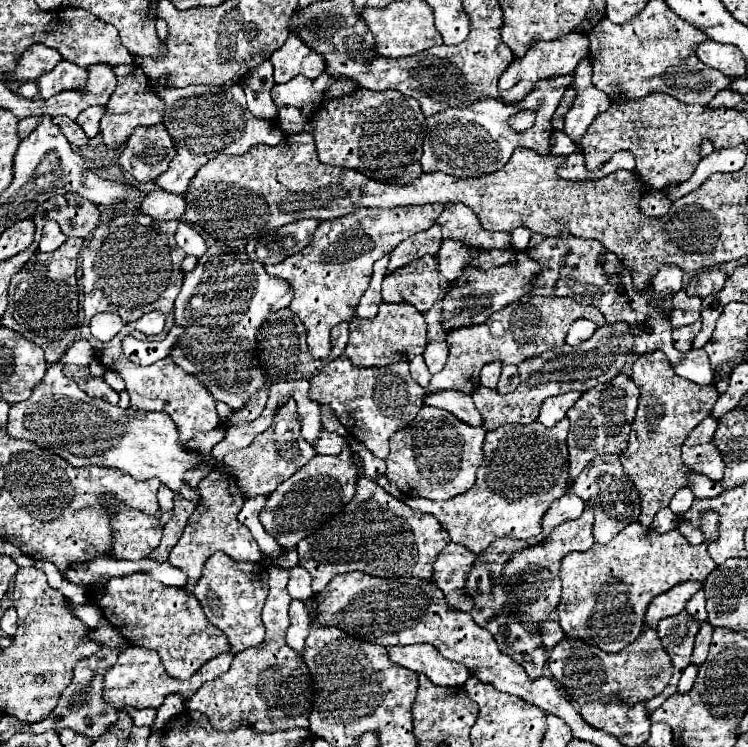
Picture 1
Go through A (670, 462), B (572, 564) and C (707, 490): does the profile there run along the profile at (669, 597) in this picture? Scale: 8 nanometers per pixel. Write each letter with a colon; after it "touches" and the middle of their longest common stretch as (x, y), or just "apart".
A: apart
B: touches (663, 593)
C: apart

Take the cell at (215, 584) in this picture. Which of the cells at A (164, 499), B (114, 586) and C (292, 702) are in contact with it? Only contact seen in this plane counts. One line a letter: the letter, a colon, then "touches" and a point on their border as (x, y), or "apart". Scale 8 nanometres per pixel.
A: apart
B: touches (210, 621)
C: touches (261, 614)

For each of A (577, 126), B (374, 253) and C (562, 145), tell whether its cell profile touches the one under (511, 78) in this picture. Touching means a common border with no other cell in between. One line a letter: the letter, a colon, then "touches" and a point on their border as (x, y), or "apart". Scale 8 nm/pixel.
A: touches (578, 62)
B: apart
C: apart

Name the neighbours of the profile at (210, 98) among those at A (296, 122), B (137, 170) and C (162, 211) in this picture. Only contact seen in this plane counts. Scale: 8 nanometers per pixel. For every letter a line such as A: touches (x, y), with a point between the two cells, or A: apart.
A: touches (279, 126)
B: touches (174, 149)
C: touches (170, 192)

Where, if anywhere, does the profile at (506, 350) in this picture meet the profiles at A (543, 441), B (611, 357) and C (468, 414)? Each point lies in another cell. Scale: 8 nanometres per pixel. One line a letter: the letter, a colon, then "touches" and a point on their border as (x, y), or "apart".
A: apart
B: touches (541, 353)
C: touches (449, 389)

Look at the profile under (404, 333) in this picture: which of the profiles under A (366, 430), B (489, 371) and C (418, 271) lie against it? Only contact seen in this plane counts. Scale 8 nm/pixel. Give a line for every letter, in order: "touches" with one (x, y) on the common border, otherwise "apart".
A: touches (373, 365)
B: apart
C: touches (405, 302)

